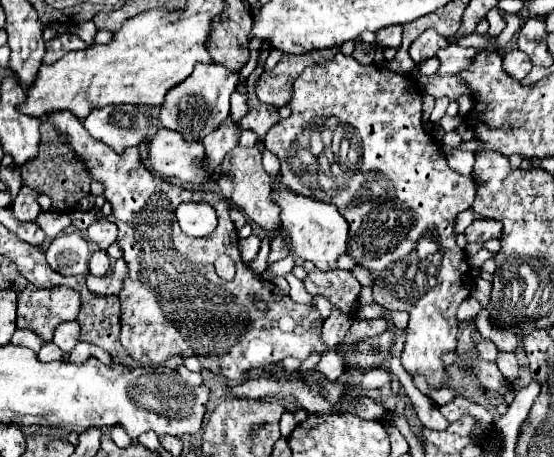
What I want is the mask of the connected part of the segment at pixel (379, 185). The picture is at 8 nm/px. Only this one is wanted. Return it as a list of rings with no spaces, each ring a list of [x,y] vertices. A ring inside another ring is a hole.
[[[338,53],[326,65],[314,65],[302,71],[302,75],[294,81],[294,93],[288,105],[292,109],[290,117],[272,125],[264,137],[266,147],[272,153],[276,153],[280,159],[282,183],[286,183],[286,187],[294,189],[296,193],[302,193],[306,197],[316,197],[324,203],[332,203],[338,207],[338,211],[344,215],[344,219],[350,225],[346,253],[358,265],[370,271],[370,277],[374,281],[374,287],[372,287],[374,301],[384,305],[386,309],[410,313],[410,323],[406,331],[408,337],[400,357],[402,367],[406,369],[410,377],[414,375],[426,377],[430,391],[444,387],[450,381],[448,381],[446,365],[442,357],[446,353],[454,353],[456,349],[456,335],[458,335],[456,309],[470,295],[474,285],[474,279],[466,261],[466,253],[456,245],[456,239],[454,239],[456,237],[454,217],[456,213],[472,207],[472,201],[476,197],[474,183],[470,181],[470,177],[464,177],[448,167],[446,157],[438,153],[440,149],[438,143],[434,143],[432,135],[424,131],[422,93],[408,75],[400,75],[390,69],[382,69],[378,65],[360,65],[354,57],[344,57],[342,53]],[[324,117],[336,117],[338,121],[342,121],[344,125],[350,125],[356,131],[354,159],[350,153],[352,149],[344,151],[348,155],[342,155],[342,163],[340,163],[342,173],[336,169],[334,163],[316,163],[316,157],[312,155],[308,145],[308,129],[310,129],[308,123],[312,119],[314,119],[312,123],[320,123],[320,119]],[[348,177],[350,177],[348,185],[334,185]],[[302,179],[310,179],[312,185],[302,185]]]

